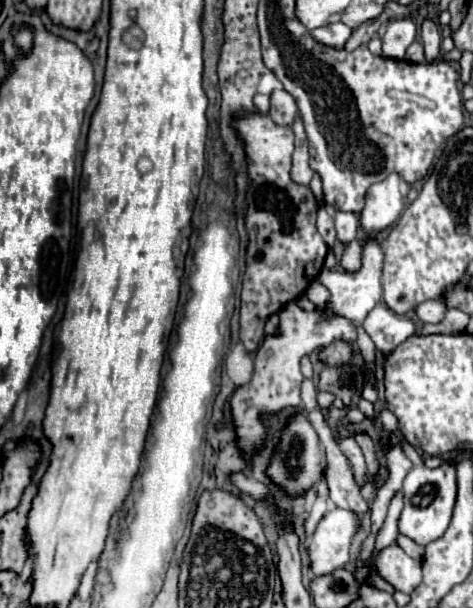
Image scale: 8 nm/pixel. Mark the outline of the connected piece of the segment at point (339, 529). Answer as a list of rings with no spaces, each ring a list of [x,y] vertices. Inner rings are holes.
[[[339,507],[331,509],[319,521],[309,543],[311,571],[315,573],[315,577],[345,567],[345,563],[349,561],[349,547],[353,535],[357,533],[357,525],[357,515]]]

